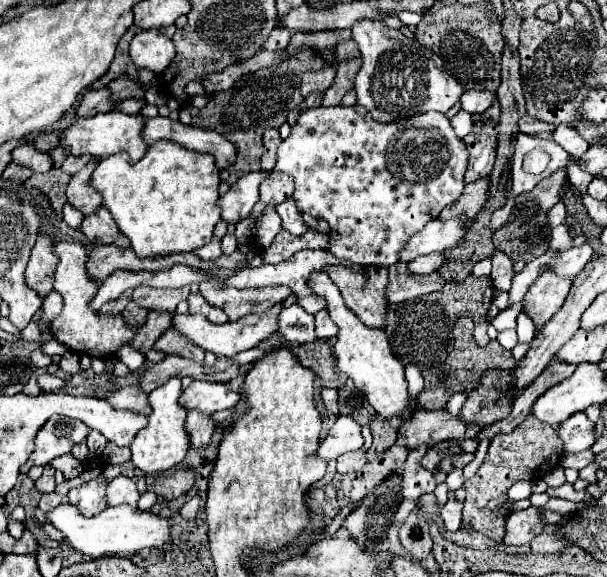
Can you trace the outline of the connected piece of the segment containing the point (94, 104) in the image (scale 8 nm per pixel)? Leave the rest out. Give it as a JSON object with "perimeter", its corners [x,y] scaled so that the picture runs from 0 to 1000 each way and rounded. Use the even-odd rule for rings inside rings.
{"perimeter":[[[148,156],[135,166],[125,201],[155,201],[161,194],[181,194],[188,184],[188,173],[181,170],[178,156]]]}

